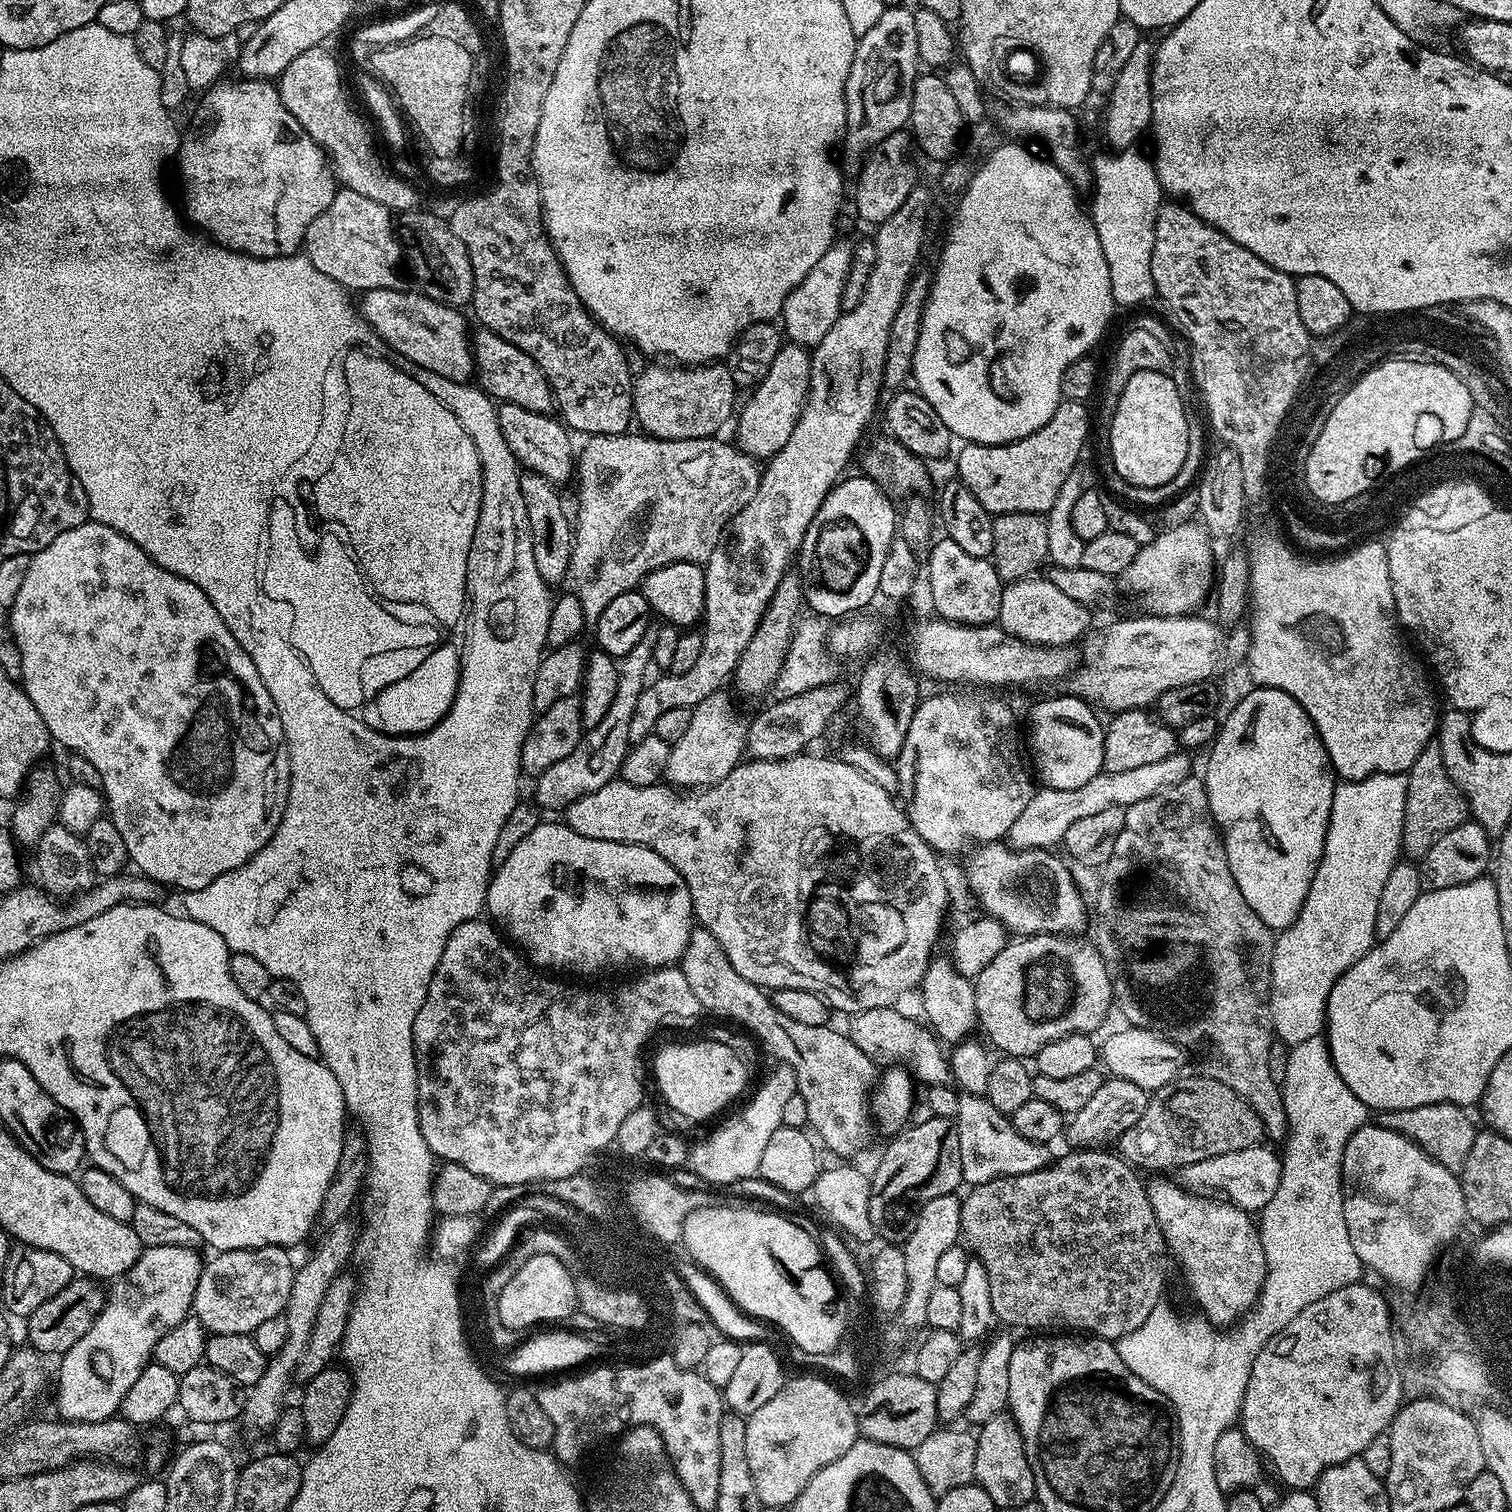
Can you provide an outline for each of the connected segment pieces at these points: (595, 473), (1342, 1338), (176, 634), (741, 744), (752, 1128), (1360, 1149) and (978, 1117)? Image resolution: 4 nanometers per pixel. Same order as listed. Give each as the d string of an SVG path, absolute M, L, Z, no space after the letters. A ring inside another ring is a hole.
M625 434L622 436L594 436L587 441L588 445L578 452L578 480L580 476L580 505L574 512L574 535L572 537L572 567L570 569L571 579L576 579L574 595L582 602L582 614L585 621L595 622L618 598L618 594L626 594L641 587L645 576L650 575L654 570L665 568L668 564L699 564L707 562L714 550L720 547L722 537L726 529L731 525L732 519L746 507L758 494L760 477L762 475L762 464L757 457L747 456L740 451L735 443L727 444L721 438L686 438L685 440L658 440L647 434L632 436Z
M1357 1282L1354 1284L1347 1284L1346 1286L1342 1286L1338 1290L1334 1290L1330 1294L1326 1294L1326 1298L1318 1298L1318 1302L1310 1302L1310 1306L1306 1306L1303 1308L1300 1313L1297 1314L1296 1317L1289 1322L1288 1325L1282 1329L1281 1332L1276 1332L1273 1334L1270 1339L1265 1342L1264 1349L1261 1350L1257 1356L1252 1358L1252 1369L1250 1370L1250 1378L1246 1382L1246 1394L1244 1395L1244 1401L1242 1402L1242 1406L1240 1407L1240 1414L1238 1417L1239 1427L1243 1428L1244 1433L1246 1434L1246 1438L1249 1440L1253 1446L1255 1446L1259 1452L1259 1455L1263 1457L1266 1461L1267 1467L1268 1464L1270 1467L1276 1471L1276 1476L1281 1480L1285 1485L1283 1486L1288 1490L1308 1490L1315 1485L1316 1481L1320 1479L1320 1475L1327 1470L1330 1466L1334 1466L1335 1464L1341 1464L1342 1462L1346 1462L1347 1460L1355 1460L1366 1450L1366 1446L1370 1446L1370 1441L1373 1438L1378 1438L1379 1436L1385 1435L1387 1433L1393 1418L1395 1418L1397 1412L1400 1411L1402 1407L1402 1401L1405 1399L1403 1392L1403 1378L1402 1378L1402 1356L1401 1356L1401 1364L1400 1364L1400 1356L1396 1353L1396 1336L1398 1340L1398 1332L1394 1327L1392 1329L1392 1312L1388 1309L1388 1304L1384 1301L1384 1296L1379 1292L1376 1288L1367 1288L1364 1285L1364 1282Z
M89 522L78 526L74 530L66 530L66 534L58 534L58 538L54 538L54 542L50 542L50 546L46 546L42 551L32 556L30 570L26 570L26 579L22 582L22 590L18 590L18 598L14 598L10 615L12 615L12 621L10 621L12 633L18 642L18 650L22 650L22 687L24 693L28 695L30 702L34 702L38 714L42 714L42 718L48 727L49 737L55 743L57 740L64 747L64 750L82 754L86 758L86 762L92 763L94 770L98 770L100 788L106 801L107 815L114 822L114 826L118 826L118 834L122 834L122 842L126 842L129 861L134 865L134 868L136 864L135 871L139 875L146 876L149 880L154 880L161 886L169 884L172 888L180 888L179 891L181 893L202 890L206 886L210 886L210 882L214 882L214 878L218 878L227 872L238 870L248 860L254 858L258 854L258 850L262 850L262 846L266 846L266 842L270 842L274 830L278 830L278 826L282 822L282 814L286 810L288 783L290 782L288 747L284 741L282 718L278 718L278 710L274 706L274 698L270 698L270 690L266 690L266 682L262 682L262 678L258 674L258 670L254 666L250 654L246 654L246 650L242 650L242 646L238 646L234 634L230 634L226 622L222 622L222 618L218 614L218 610L214 610L210 598L198 586L194 586L194 582L190 582L186 578L182 578L178 574L174 574L170 570L166 570L162 566L155 564L145 554L144 549L137 546L134 542L130 542L130 538L124 536L118 530L114 530L105 524Z
M721 690L710 694L710 698L692 709L686 734L670 746L670 762L666 762L664 771L664 780L669 785L680 790L703 790L722 782L722 778L726 778L726 774L741 763L748 746L749 721L740 717L732 701L733 693L729 692Z
M777 1063L755 1092L740 1116L728 1121L689 1149L688 1166L700 1178L712 1184L734 1184L759 1173L762 1153L776 1129L783 1127L785 1103L797 1093L797 1079L788 1064Z
M1379 1122L1361 1123L1356 1129L1356 1133L1348 1139L1344 1147L1344 1217L1348 1226L1348 1233L1351 1241L1354 1242L1354 1250L1358 1254L1361 1265L1365 1269L1373 1268L1384 1280L1389 1280L1392 1284L1397 1284L1400 1288L1416 1288L1428 1276L1428 1271L1432 1268L1432 1263L1436 1260L1436 1255L1455 1238L1460 1232L1460 1227L1466 1221L1466 1209L1464 1206L1464 1192L1460 1189L1460 1182L1457 1173L1445 1164L1439 1164L1437 1160L1424 1151L1416 1141L1406 1138L1389 1128L1383 1128Z
M963 1093L954 1117L958 1134L958 1158L962 1158L962 1181L965 1185L985 1184L999 1176L1030 1174L1034 1168L1047 1168L1053 1163L1052 1148L1022 1138L1011 1119L988 1101L987 1095Z

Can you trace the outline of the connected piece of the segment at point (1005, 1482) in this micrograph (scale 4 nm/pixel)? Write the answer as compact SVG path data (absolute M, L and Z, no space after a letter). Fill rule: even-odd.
M1007 1411L999 1412L997 1416L990 1418L990 1422L979 1425L975 1438L975 1483L980 1484L986 1494L990 1494L997 1509L1011 1510L1014 1506L1033 1503L1036 1498L1036 1483L1016 1419Z

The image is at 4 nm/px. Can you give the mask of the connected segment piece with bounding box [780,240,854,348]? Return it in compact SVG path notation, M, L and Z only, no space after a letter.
M842 240L835 241L826 254L818 260L813 270L810 270L806 278L787 296L786 302L783 303L780 322L785 337L791 343L800 347L815 348L830 332L830 327L834 326L834 322L842 312L841 296L853 259L853 245Z

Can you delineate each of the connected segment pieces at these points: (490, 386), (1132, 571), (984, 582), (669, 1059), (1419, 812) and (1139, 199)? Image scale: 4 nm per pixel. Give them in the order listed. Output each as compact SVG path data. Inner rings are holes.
M487 330L473 335L470 340L472 359L474 361L474 376L479 387L483 388L493 400L500 404L517 404L526 406L526 410L551 413L554 408L552 388L548 385L548 379L542 374L538 362L530 358L518 346L506 342L498 334Z
M1196 522L1176 524L1165 532L1164 529L1157 531L1154 542L1140 547L1134 562L1130 562L1124 571L1122 583L1148 603L1147 611L1151 615L1187 616L1195 613L1214 580L1212 545L1208 532Z
M938 540L931 545L933 548L928 558L928 592L932 595L933 606L936 607L935 615L941 620L950 620L953 624L993 623L999 617L1004 593L1004 584L996 572L995 563L988 558L974 558L974 554L966 554L966 550L960 549L953 540Z
M715 1038L668 1044L656 1056L656 1084L665 1102L688 1120L708 1120L718 1115L743 1090L748 1072L734 1050Z
M1429 746L1414 758L1414 766L1407 770L1408 789L1406 790L1406 810L1404 811L1404 825L1402 826L1402 852L1413 862L1423 860L1424 856L1450 830L1465 823L1469 819L1468 800L1458 790L1458 786L1446 774L1446 766L1442 762L1439 748Z
M1133 146L1110 150L1106 156L1090 160L1090 180L1096 183L1090 215L1102 242L1102 254L1106 254L1112 297L1121 309L1144 304L1156 296L1150 258L1154 254L1154 230L1162 207L1162 189L1153 157L1138 149Z

